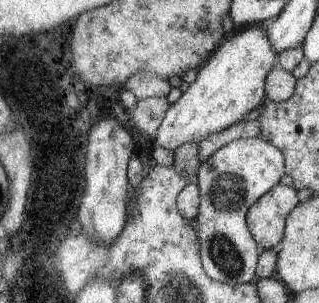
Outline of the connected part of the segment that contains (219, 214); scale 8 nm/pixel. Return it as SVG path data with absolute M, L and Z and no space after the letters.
M247 137L222 146L200 164L194 177L200 190L199 214L196 216L197 222L199 222L199 231L196 232L196 235L199 239L202 265L209 278L231 286L253 283L258 279L256 268L261 251L253 235L249 232L246 212L261 196L279 184L279 180L286 173L284 160L283 153L276 146L259 137Z

